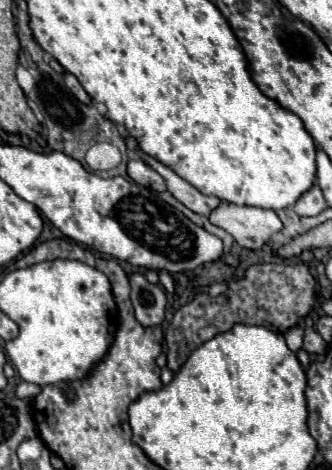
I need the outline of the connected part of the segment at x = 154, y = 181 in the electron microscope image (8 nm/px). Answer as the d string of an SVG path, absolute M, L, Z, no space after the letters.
M128 161L128 175L138 183L138 185L144 185L152 191L166 191L166 183L164 179L152 169L148 167L144 161Z

